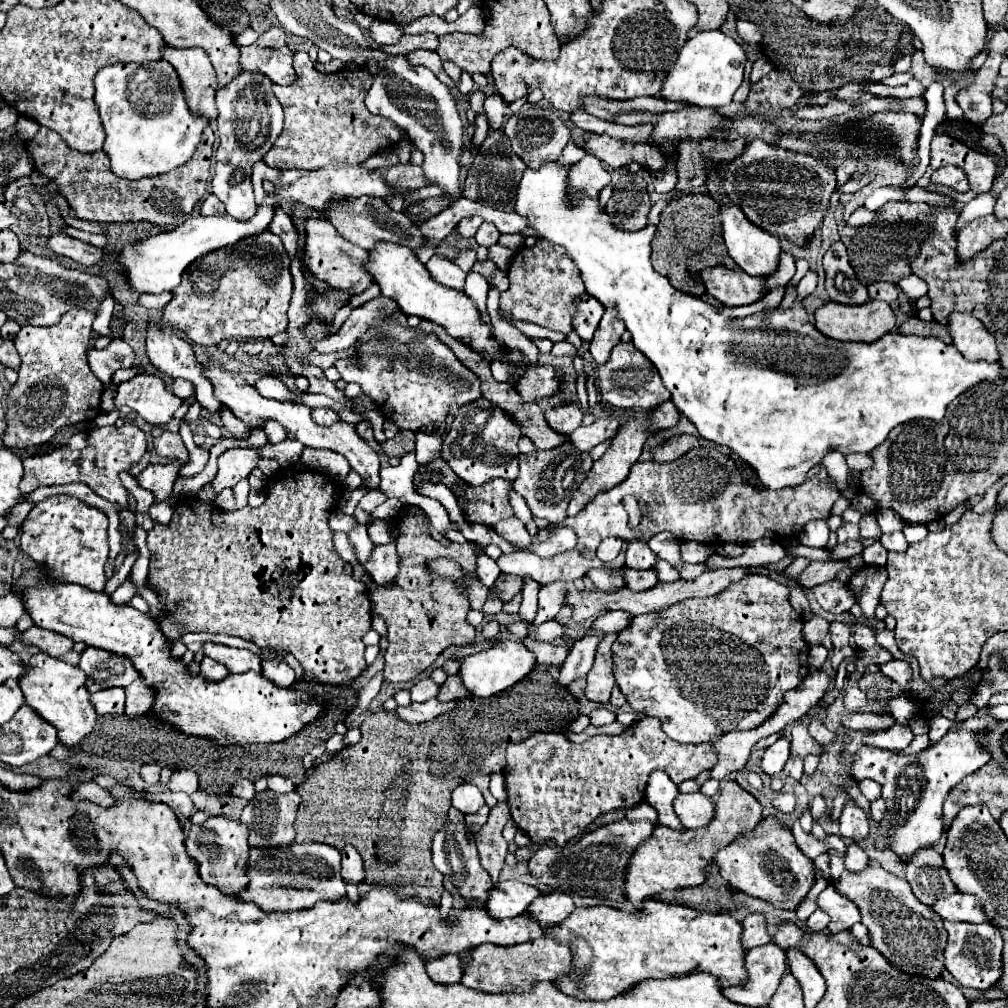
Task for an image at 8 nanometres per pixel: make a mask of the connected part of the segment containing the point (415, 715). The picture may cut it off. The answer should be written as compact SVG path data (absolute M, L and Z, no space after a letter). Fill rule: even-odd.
M436 699L424 701L424 703L410 703L408 707L398 707L396 709L396 721L404 721L408 725L418 725L422 721L430 721L434 717L438 717L440 713L446 713L450 709L454 709L456 703L448 701L448 703L440 703Z

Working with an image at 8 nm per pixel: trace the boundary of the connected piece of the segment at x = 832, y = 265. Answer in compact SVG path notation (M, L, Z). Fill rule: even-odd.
M836 241L824 255L826 271L826 291L832 301L844 305L862 305L870 301L864 285L858 283L854 269L848 263L846 247L842 241Z

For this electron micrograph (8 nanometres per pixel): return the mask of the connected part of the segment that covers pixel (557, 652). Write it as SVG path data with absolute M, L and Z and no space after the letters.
M524 639L524 645L536 655L538 663L548 663L548 665L562 665L562 661L568 655L566 647L554 647L552 643L542 643L534 639Z

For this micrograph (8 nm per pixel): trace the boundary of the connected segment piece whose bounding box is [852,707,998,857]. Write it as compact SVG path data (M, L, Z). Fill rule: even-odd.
M982 707L978 711L978 715L966 719L962 723L954 723L950 727L950 731L934 747L924 749L916 755L896 755L896 753L890 753L886 749L876 749L876 747L862 747L856 753L856 759L852 763L852 773L856 775L856 779L858 779L858 775L868 775L870 779L878 779L882 783L882 799L886 801L886 813L874 831L874 837L876 837L874 847L878 851L892 851L896 857L910 857L916 851L934 847L940 841L940 837L944 833L944 823L942 823L944 799L950 793L950 789L954 789L964 777L972 775L974 771L978 771L982 765L988 763L990 753L978 745L976 733L994 729L996 723L998 721L988 715L988 707Z

